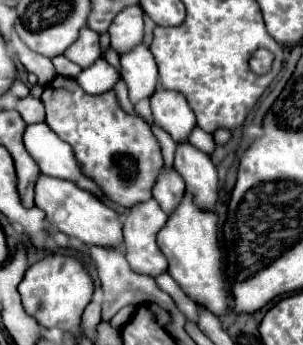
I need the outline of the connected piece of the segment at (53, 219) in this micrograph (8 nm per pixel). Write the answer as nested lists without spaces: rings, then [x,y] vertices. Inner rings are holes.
[[[40,175],[38,183],[36,183],[36,205],[42,211],[46,211],[46,217],[48,217],[48,223],[52,229],[66,233],[68,237],[76,237],[84,245],[90,245],[90,247],[92,245],[96,245],[96,247],[124,247],[120,215],[114,209],[106,207],[98,197],[80,189],[72,181]]]

